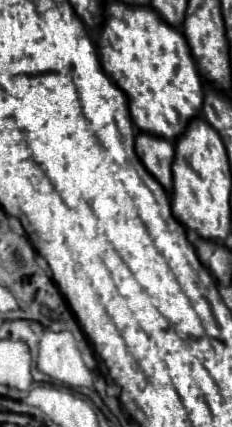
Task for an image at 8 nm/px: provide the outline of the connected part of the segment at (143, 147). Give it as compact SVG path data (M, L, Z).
M146 132L136 134L136 154L140 156L146 170L168 190L172 192L172 162L174 162L174 144L166 138L158 138Z

